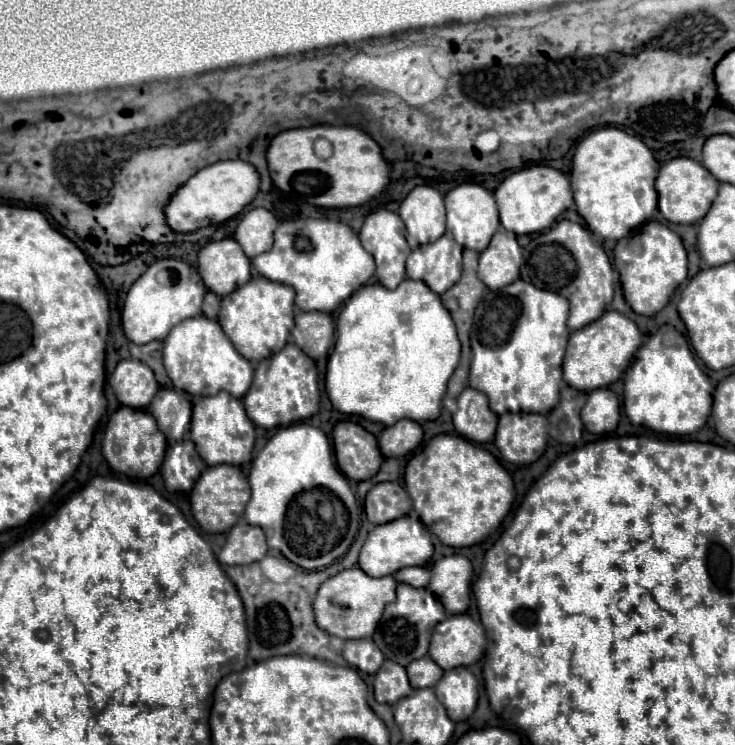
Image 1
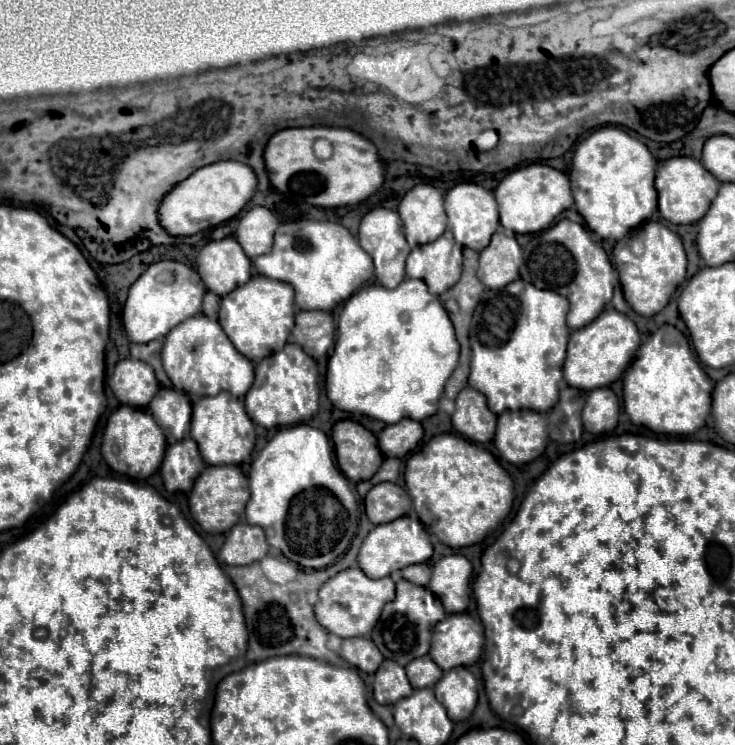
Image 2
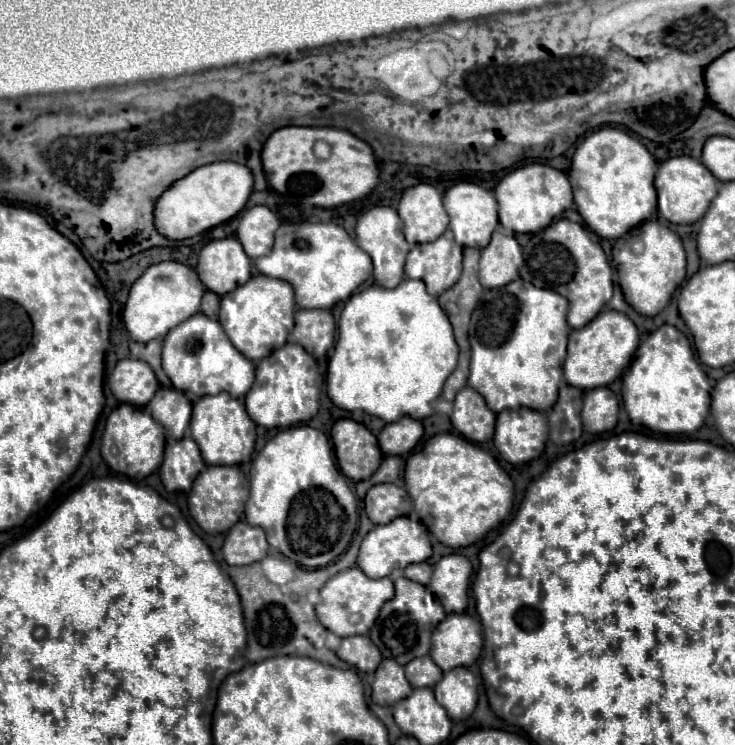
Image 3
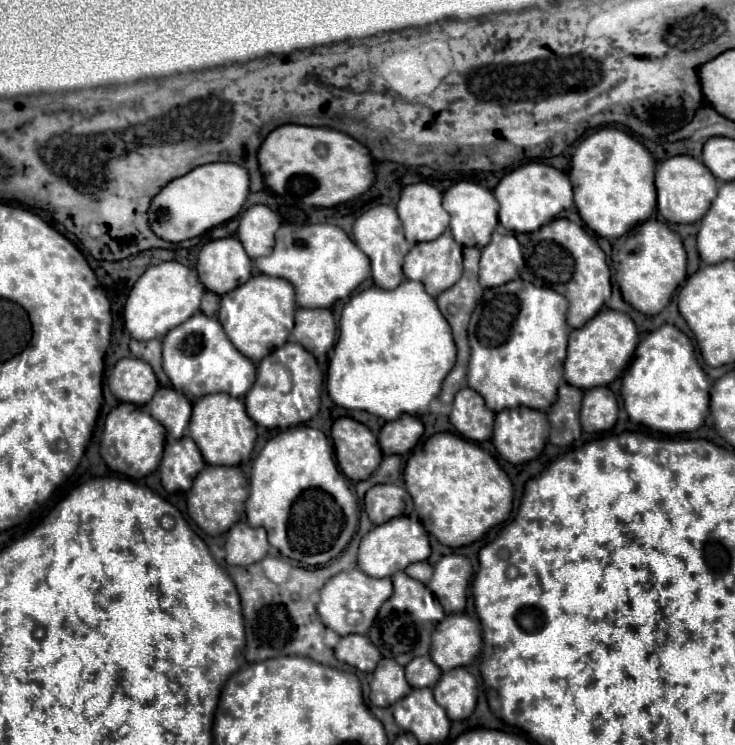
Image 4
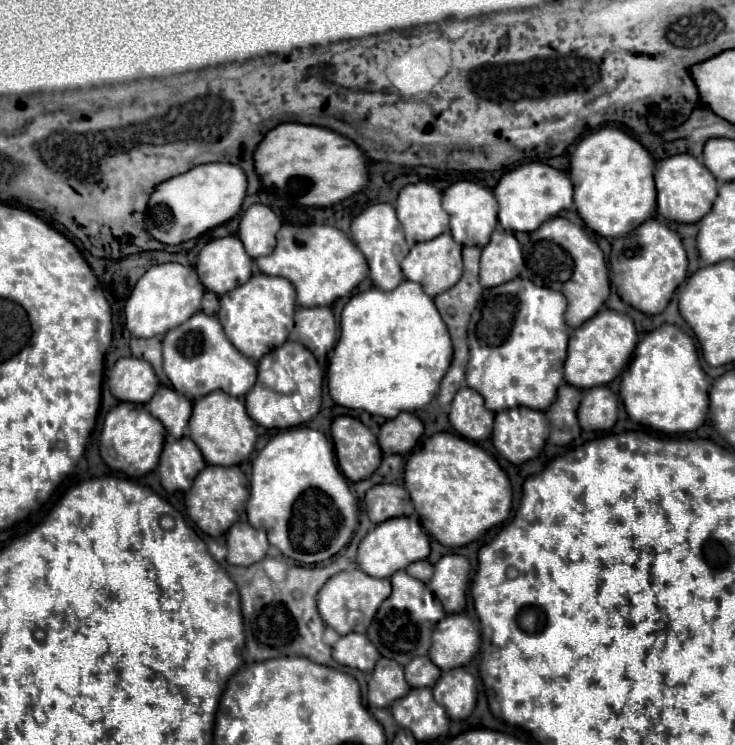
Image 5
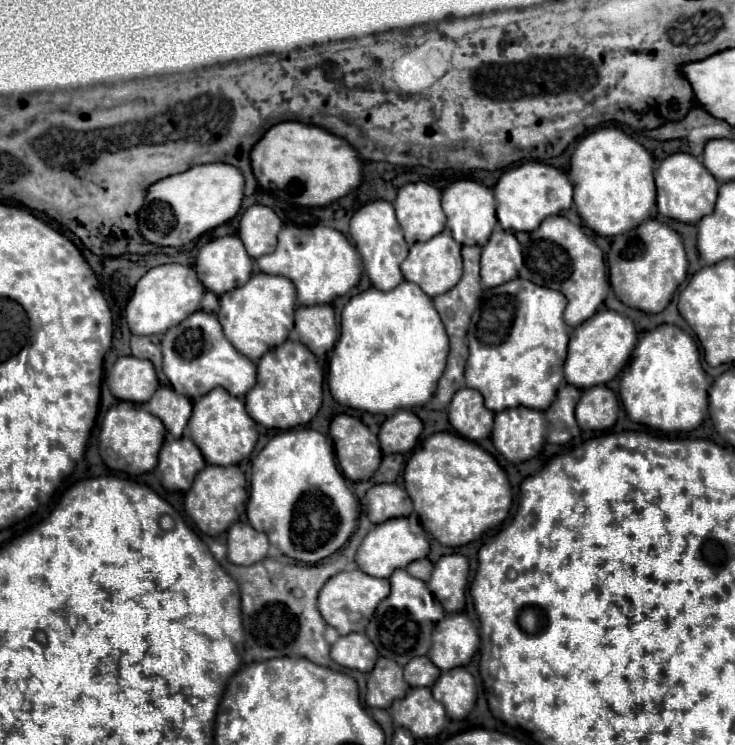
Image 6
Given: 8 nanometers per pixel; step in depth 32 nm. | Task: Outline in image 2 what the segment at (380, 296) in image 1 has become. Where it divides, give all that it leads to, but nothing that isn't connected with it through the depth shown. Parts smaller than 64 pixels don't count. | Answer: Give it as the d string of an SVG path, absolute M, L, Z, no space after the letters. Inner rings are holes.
M406 278L394 290L372 284L354 292L340 314L338 340L326 372L326 394L330 402L344 412L362 412L386 424L394 424L400 418L420 422L436 412L444 384L458 364L458 354L460 346L456 342L448 312L440 300L426 290L422 280Z

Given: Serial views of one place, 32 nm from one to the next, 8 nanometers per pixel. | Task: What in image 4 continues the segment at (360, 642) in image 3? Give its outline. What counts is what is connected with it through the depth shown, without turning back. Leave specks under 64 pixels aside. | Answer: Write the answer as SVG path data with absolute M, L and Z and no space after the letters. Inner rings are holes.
M364 634L342 636L334 648L334 656L336 660L362 672L372 672L380 660L378 648Z

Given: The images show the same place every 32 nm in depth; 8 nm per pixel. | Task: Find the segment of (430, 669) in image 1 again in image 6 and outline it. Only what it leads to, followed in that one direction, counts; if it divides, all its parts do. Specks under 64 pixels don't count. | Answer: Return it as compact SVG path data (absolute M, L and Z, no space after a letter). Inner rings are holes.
M416 656L404 666L404 680L410 686L432 686L440 670L428 660L428 656Z

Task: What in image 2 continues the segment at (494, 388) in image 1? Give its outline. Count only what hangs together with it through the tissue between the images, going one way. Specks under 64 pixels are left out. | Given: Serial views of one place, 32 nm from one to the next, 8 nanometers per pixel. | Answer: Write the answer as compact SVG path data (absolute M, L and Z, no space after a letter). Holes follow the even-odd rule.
M514 280L512 284L500 290L484 290L470 328L472 360L468 386L486 396L488 408L494 414L520 408L548 412L556 404L558 384L562 380L562 364L566 358L566 344L570 336L570 328L566 326L566 314L568 300L564 296L552 290L540 290L524 280Z

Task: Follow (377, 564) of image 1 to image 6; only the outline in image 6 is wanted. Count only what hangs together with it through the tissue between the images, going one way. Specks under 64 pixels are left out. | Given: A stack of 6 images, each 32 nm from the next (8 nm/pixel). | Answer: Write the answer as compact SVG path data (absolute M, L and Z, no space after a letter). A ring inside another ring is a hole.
M416 515L398 517L374 526L362 540L356 552L356 564L362 572L376 578L390 578L390 574L398 568L406 568L412 560L420 560L428 556L428 536Z

